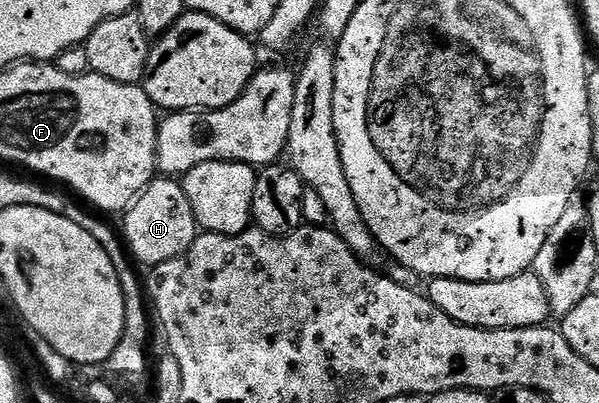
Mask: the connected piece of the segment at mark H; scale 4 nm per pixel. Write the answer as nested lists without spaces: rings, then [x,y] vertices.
[[[160,176],[151,182],[128,207],[123,218],[123,241],[131,257],[137,263],[140,261],[145,268],[174,260],[174,256],[182,256],[190,248],[190,244],[194,244],[198,233],[194,208],[190,208],[190,200],[186,200],[183,185],[172,176]]]

